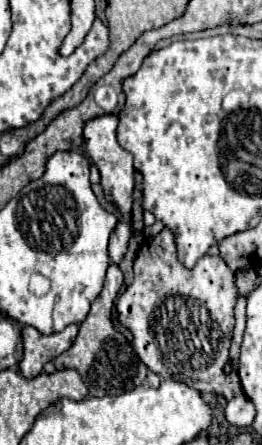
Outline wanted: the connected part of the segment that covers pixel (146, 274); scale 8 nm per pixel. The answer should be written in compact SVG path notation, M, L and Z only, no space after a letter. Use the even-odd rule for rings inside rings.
M162 229L156 237L150 237L140 247L134 261L134 281L120 295L116 311L122 327L130 329L134 341L132 347L140 361L162 379L184 381L188 387L206 393L212 391L226 399L242 393L242 385L236 373L224 375L224 365L228 361L228 349L234 329L234 305L238 299L238 289L234 283L234 273L228 269L222 257L204 255L194 269L186 269L176 257L176 243L170 229Z

